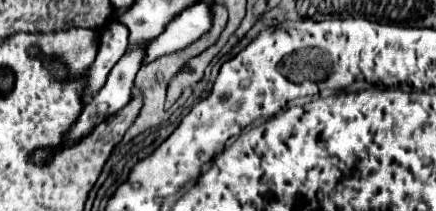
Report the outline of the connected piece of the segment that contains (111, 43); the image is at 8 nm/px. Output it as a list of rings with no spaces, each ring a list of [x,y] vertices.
[[[109,21],[107,27],[99,29],[99,53],[95,63],[87,71],[87,85],[105,85],[107,73],[121,59],[127,49],[127,27],[119,21]]]

